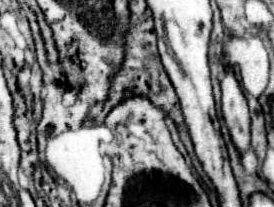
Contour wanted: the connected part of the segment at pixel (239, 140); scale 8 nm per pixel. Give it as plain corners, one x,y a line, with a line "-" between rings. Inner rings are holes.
232,70
222,76
222,118
230,130
232,142
242,156
250,148
250,112
242,88

